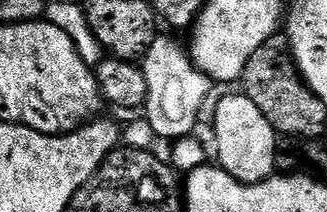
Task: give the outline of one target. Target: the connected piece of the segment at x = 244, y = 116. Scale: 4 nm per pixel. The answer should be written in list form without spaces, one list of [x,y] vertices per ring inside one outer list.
[[[224,96],[216,104],[216,156],[219,167],[243,184],[257,184],[277,171],[278,133],[272,129],[266,114],[254,106],[249,96]]]

